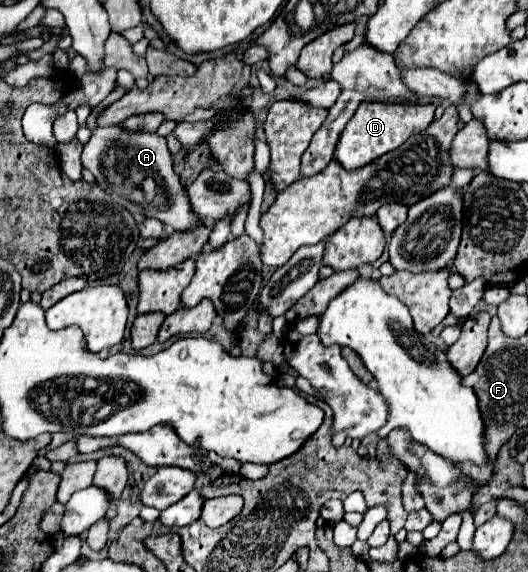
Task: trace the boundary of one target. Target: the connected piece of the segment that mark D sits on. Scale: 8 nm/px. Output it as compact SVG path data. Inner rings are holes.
M364 102L358 106L352 120L346 124L344 132L340 134L340 140L334 150L336 162L342 164L346 170L362 168L364 164L374 162L382 154L396 150L402 146L410 136L426 130L434 118L436 106L432 104L382 104L382 102Z

